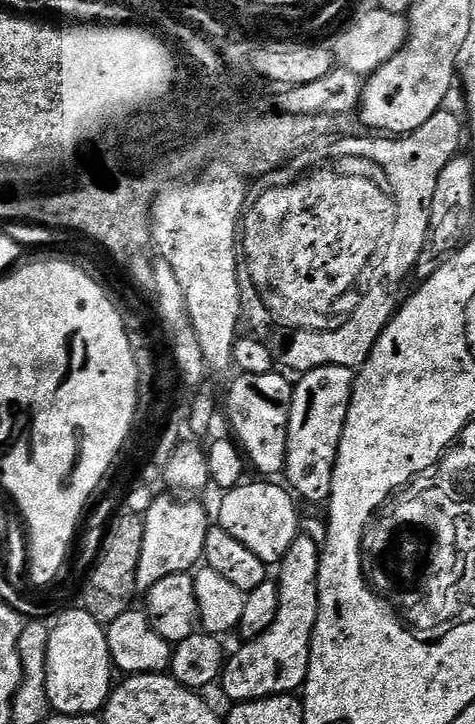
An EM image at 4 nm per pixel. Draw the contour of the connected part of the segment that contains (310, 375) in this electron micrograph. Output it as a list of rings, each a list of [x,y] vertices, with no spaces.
[[[322,366],[303,373],[295,381],[292,389],[292,405],[290,406],[290,422],[286,438],[286,462],[283,475],[288,476],[286,484],[301,501],[309,500],[312,504],[323,505],[332,499],[332,479],[334,466],[338,458],[338,446],[342,442],[342,430],[346,422],[348,407],[352,401],[354,383],[353,369],[346,366]]]

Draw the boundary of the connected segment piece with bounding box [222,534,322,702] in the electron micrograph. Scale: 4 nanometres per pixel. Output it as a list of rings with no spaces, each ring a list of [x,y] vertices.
[[[300,534],[286,550],[283,560],[278,565],[278,614],[270,626],[270,630],[263,632],[256,640],[241,643],[236,653],[227,657],[222,673],[224,692],[232,702],[246,700],[264,700],[268,696],[287,696],[296,694],[303,689],[304,680],[308,677],[310,666],[310,650],[312,649],[312,635],[318,618],[318,570],[320,569],[321,545],[316,544],[310,537]]]

